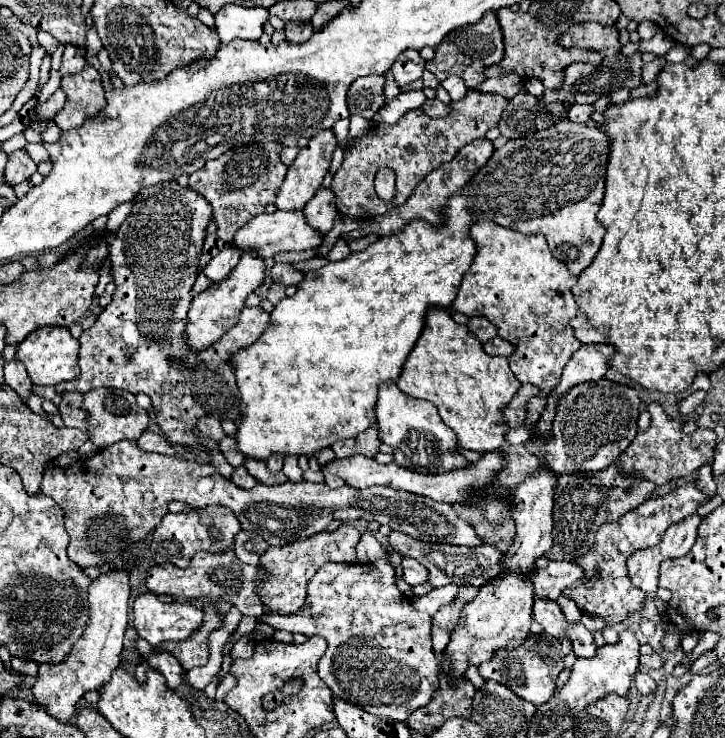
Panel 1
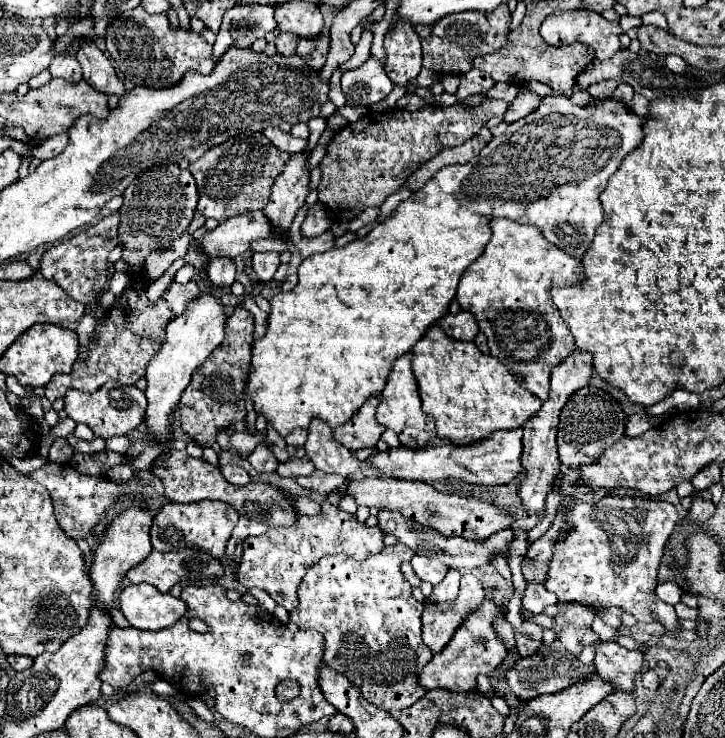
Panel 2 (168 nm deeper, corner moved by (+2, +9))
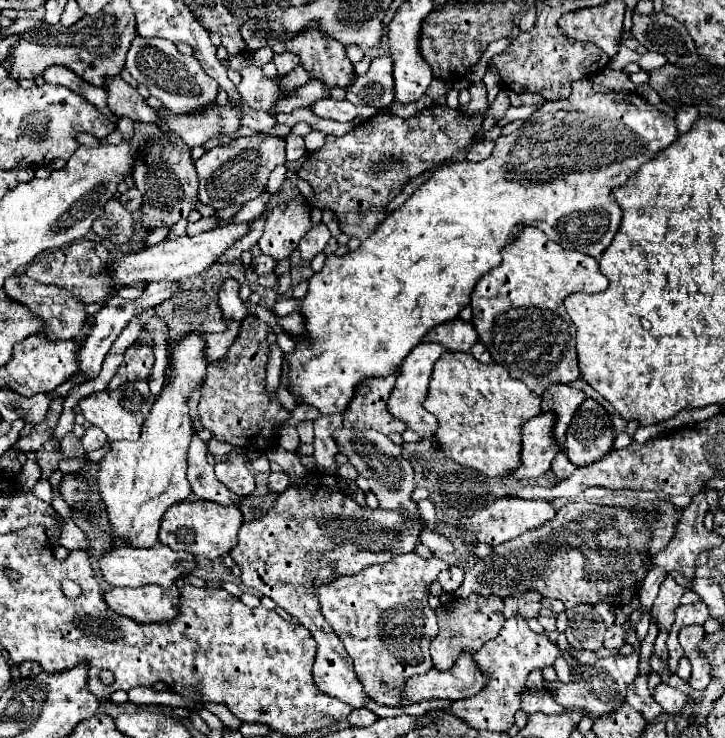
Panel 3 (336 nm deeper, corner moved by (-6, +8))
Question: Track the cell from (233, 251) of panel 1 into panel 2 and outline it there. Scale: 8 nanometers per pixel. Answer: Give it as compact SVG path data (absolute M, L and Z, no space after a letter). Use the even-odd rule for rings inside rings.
M220 258L220 260L210 260L208 266L208 278L214 286L232 286L234 284L234 276L236 276L236 266L232 260L228 258Z

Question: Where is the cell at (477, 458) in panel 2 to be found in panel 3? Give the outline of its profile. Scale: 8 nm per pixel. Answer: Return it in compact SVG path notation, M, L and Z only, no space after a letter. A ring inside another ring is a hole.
M540 413L524 423L520 451L522 463L510 475L516 475L516 479L530 479L540 477L550 469L550 463L558 453L558 445L552 439L552 425L552 413Z

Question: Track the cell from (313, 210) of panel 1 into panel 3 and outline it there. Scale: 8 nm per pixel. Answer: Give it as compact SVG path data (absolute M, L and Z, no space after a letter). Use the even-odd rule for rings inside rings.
M324 223L314 225L314 227L302 237L302 241L300 241L300 245L298 245L302 259L310 261L316 253L324 251L324 247L326 247L328 241L330 241L330 237L332 237L332 235L330 235L330 231L328 231L328 227L326 227Z

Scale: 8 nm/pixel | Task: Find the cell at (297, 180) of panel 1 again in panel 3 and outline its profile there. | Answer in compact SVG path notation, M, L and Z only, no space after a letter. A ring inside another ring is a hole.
M304 195L292 197L288 203L278 203L266 219L264 233L258 241L258 247L264 255L274 257L276 261L288 257L300 243L300 239L310 231L310 209Z

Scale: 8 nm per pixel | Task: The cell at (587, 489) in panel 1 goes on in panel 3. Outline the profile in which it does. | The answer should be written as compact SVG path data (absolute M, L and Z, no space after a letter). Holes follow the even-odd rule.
M526 591L526 593L520 593L516 597L506 597L504 599L504 617L524 617L524 619L530 619L530 617L536 617L538 615L538 609L541 609L540 605L540 593L538 591Z

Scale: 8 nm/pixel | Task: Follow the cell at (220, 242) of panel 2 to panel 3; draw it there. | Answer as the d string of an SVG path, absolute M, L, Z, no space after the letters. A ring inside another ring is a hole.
M240 223L240 225L224 225L224 227L216 227L210 229L206 233L200 233L196 237L180 237L174 241L162 241L154 247L148 249L140 249L138 253L128 253L124 257L120 257L114 265L112 265L112 275L116 277L118 283L122 285L130 285L134 281L178 281L178 279L186 279L190 275L202 273L204 269L208 269L210 265L214 265L226 249L230 249L230 245L234 245L238 239L242 239L250 229L250 223Z

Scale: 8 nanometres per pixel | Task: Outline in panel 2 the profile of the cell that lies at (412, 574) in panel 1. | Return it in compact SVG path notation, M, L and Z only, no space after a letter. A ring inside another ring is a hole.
M414 556L412 558L412 568L418 574L420 580L430 582L430 584L440 584L448 572L448 568L444 564L440 564L440 560L436 558L424 558L424 556Z

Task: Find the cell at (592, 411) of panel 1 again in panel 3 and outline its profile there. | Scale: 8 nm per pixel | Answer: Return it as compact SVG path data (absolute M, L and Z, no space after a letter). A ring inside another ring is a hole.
M586 399L568 425L564 453L576 467L582 467L612 451L614 437L608 413L594 399Z

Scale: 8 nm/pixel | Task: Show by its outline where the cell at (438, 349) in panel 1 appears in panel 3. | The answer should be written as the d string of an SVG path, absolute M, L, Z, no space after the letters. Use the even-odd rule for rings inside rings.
M446 351L434 365L424 407L426 411L436 415L440 421L436 439L438 439L440 451L448 459L454 459L456 463L464 467L482 471L488 477L502 477L504 473L508 475L512 469L520 465L520 429L530 417L540 415L540 401L542 401L540 395L532 393L522 381L512 379L504 367L496 363L490 363L490 365L478 363L470 353Z

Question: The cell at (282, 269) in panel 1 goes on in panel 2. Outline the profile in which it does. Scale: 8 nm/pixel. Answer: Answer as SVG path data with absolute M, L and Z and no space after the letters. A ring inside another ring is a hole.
M276 252L254 254L252 260L254 260L254 270L256 270L260 282L268 282L274 276L276 268L280 266L280 260L278 260L278 254Z

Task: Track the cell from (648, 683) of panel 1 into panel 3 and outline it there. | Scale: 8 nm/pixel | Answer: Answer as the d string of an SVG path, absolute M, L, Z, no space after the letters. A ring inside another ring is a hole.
M660 683L656 689L654 689L654 699L662 705L662 709L670 715L676 715L682 711L688 695L684 695L682 691L678 691L676 687L668 685L668 683Z

